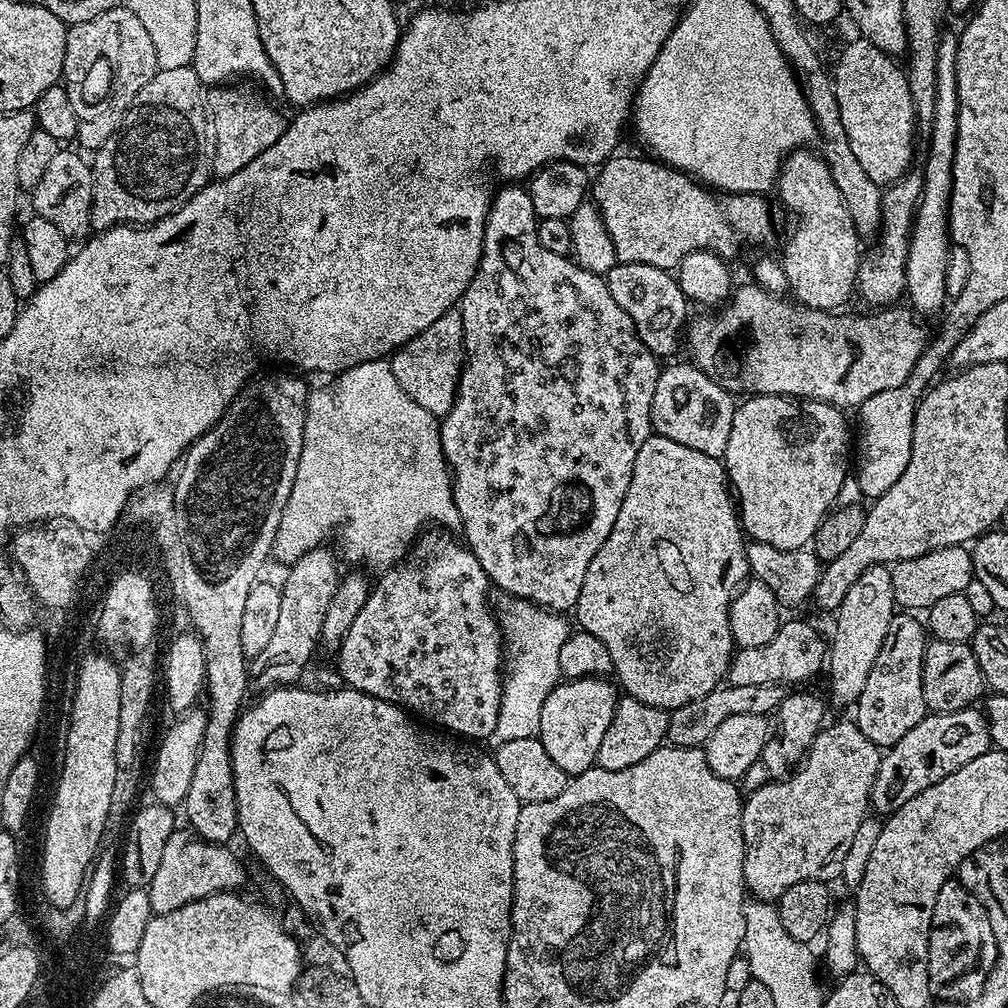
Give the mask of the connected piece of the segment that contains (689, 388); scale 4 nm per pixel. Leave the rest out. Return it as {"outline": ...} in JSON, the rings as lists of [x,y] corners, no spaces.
{"outline":[[[687,363],[672,364],[657,375],[652,403],[652,432],[674,442],[682,442],[682,446],[690,446],[690,450],[723,457],[737,410],[737,405],[732,404],[733,393],[711,380],[695,363]]]}

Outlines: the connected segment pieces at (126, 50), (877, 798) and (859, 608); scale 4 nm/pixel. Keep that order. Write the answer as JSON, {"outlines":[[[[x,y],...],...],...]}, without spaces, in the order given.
{"outlines":[[[[131,7],[111,8],[106,10],[106,14],[98,14],[98,18],[90,18],[90,22],[78,22],[68,28],[62,80],[70,94],[74,114],[78,114],[76,140],[81,144],[79,145],[81,149],[95,150],[104,145],[106,138],[110,138],[119,128],[138,90],[142,90],[142,86],[146,86],[146,82],[154,78],[156,71],[158,69],[154,42],[150,42],[150,34],[146,31],[146,26],[138,22],[138,14],[134,14]]],[[[973,706],[960,711],[927,713],[922,722],[900,738],[894,747],[887,749],[881,757],[871,790],[871,809],[880,816],[892,815],[922,790],[988,752],[992,746],[988,718],[978,709]]],[[[883,564],[870,566],[870,570],[866,570],[866,574],[862,574],[862,578],[858,578],[850,590],[846,590],[846,598],[842,598],[839,608],[834,612],[836,629],[832,636],[830,632],[826,661],[826,677],[832,687],[834,703],[855,705],[866,686],[866,678],[870,678],[874,658],[878,658],[878,650],[882,650],[882,642],[886,642],[886,630],[890,630],[890,622],[897,612],[891,567]]]]}

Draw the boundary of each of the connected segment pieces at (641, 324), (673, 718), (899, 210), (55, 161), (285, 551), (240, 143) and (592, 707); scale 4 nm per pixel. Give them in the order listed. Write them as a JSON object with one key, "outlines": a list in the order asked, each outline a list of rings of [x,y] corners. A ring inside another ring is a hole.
{"outlines":[[[[617,262],[608,271],[606,279],[614,302],[618,302],[618,306],[622,306],[626,314],[630,314],[636,324],[636,333],[641,342],[651,350],[652,355],[657,358],[674,355],[676,347],[679,344],[681,347],[682,333],[690,320],[690,301],[684,296],[677,277],[671,271],[658,266]]],[[[725,683],[710,690],[702,698],[694,698],[694,702],[686,702],[686,706],[671,709],[668,718],[667,743],[673,748],[703,748],[705,742],[718,730],[726,718],[734,718],[734,714],[758,714],[768,716],[775,713],[785,698],[786,692],[779,684],[763,684],[762,686],[734,686]]],[[[910,170],[900,180],[883,189],[882,202],[883,224],[875,237],[876,249],[865,255],[860,262],[858,277],[858,296],[861,296],[872,306],[892,306],[906,292],[906,258],[908,257],[908,242],[912,237],[912,222],[916,218],[916,210],[923,194],[924,177],[919,171]]],[[[62,150],[54,154],[50,166],[42,174],[38,186],[31,189],[32,212],[46,218],[53,226],[58,226],[62,234],[70,242],[80,242],[93,231],[91,224],[92,202],[92,166],[79,156],[79,151]],[[77,152],[77,153],[76,153]],[[88,232],[88,233],[87,233]]],[[[387,359],[371,360],[362,362],[358,366],[348,368],[345,372],[339,373],[335,377],[332,388],[320,388],[309,391],[308,407],[306,409],[306,419],[304,422],[304,441],[302,442],[302,454],[298,458],[298,474],[294,478],[294,486],[290,490],[290,498],[286,502],[286,510],[282,510],[282,522],[278,526],[276,543],[274,545],[275,559],[280,559],[284,566],[291,566],[292,563],[310,550],[321,547],[331,538],[332,532],[336,535],[336,540],[340,543],[339,551],[344,551],[343,559],[349,560],[352,566],[367,566],[369,569],[380,568],[387,570],[403,561],[409,555],[414,541],[421,535],[422,529],[433,520],[433,525],[444,530],[456,530],[461,527],[458,506],[454,502],[452,493],[452,473],[448,467],[448,461],[444,459],[442,442],[440,441],[440,424],[437,417],[431,416],[402,386],[398,386],[398,378],[394,378],[391,363]]],[[[236,86],[225,87],[228,89],[221,92],[218,104],[213,105],[210,120],[214,149],[210,168],[217,179],[237,173],[247,162],[272,146],[287,128],[287,119],[274,107],[244,88],[232,87]]],[[[608,678],[564,680],[546,694],[538,738],[546,746],[550,759],[570,778],[595,765],[598,746],[602,746],[610,718],[614,718],[617,699],[617,685]]]]}

